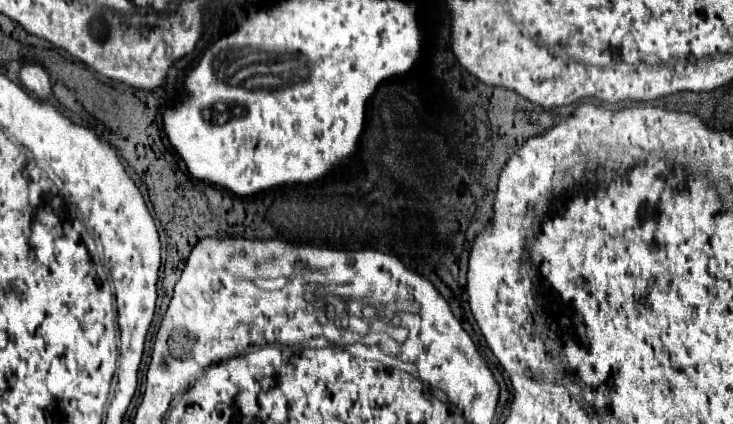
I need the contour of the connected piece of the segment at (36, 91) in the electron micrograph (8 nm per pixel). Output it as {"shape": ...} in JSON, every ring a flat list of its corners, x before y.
{"shape":[[24,64,22,70,20,70,20,80,40,100,50,98,52,86,50,86,50,78,48,78,48,74,44,72,42,66,38,66,38,64]]}

